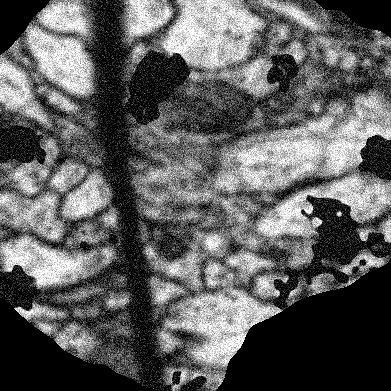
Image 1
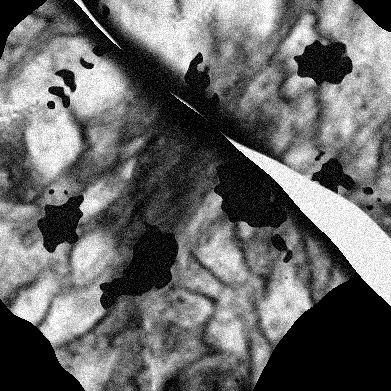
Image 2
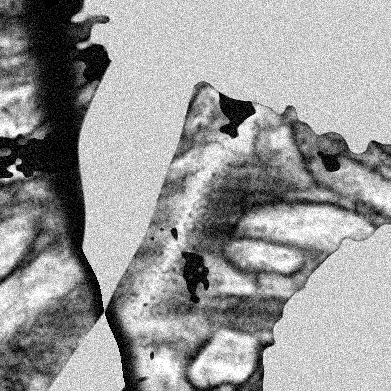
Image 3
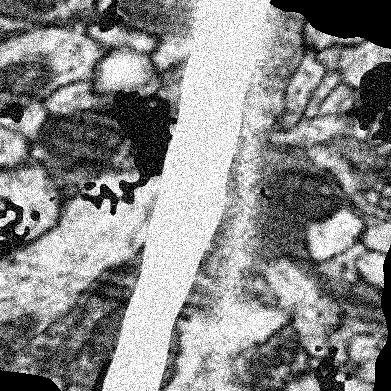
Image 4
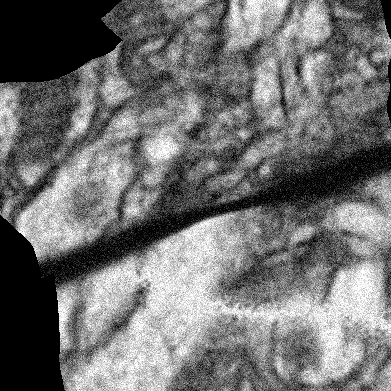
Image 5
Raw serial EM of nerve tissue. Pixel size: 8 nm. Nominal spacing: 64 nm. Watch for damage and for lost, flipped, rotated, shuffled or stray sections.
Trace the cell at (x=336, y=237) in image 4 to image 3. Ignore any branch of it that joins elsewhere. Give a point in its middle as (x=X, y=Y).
(x=248, y=256)

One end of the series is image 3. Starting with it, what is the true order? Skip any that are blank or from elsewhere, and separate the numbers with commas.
3, 1, 2, 5, 4

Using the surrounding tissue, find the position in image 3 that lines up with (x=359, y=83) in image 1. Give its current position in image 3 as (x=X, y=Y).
(x=17, y=373)

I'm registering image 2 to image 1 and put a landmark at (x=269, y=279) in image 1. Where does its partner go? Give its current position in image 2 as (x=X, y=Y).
(x=322, y=15)

